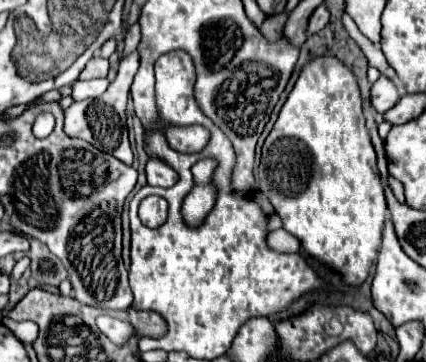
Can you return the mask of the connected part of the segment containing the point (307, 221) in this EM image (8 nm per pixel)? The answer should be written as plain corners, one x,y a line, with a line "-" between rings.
323,56
311,60
303,68
263,144
261,164
257,170
259,190
273,204
275,212
283,220
283,228
301,242
301,248
309,256
341,274
345,284
361,286
367,280
381,246
381,232
387,222
387,202
377,168
377,156
365,128
359,86
345,64
337,58

